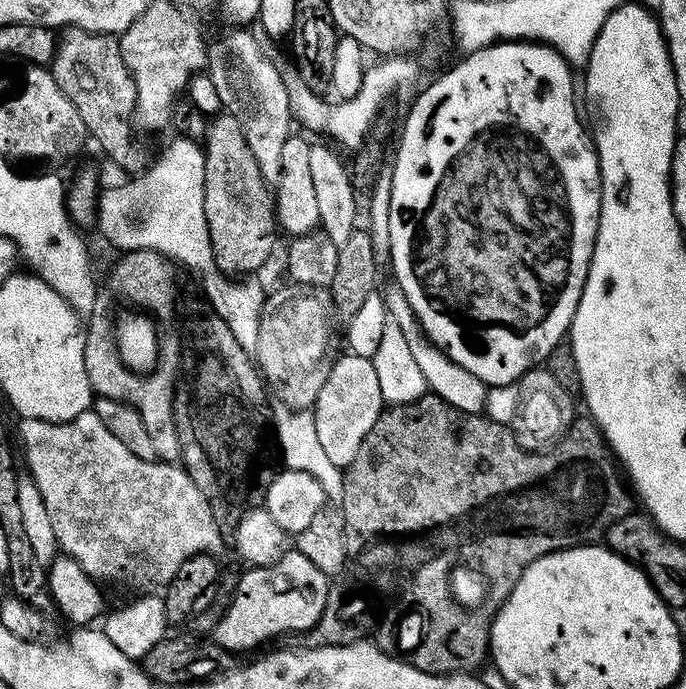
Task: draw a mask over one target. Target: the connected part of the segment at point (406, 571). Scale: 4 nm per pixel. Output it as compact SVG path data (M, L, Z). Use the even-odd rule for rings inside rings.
M433 394L420 396L414 402L385 407L384 411L380 413L378 422L374 422L374 426L370 426L370 434L366 434L366 438L362 438L362 446L358 446L358 454L354 454L354 462L350 462L348 467L343 469L344 489L340 495L338 508L344 516L345 564L339 575L328 585L328 597L326 598L326 606L322 610L322 618L318 618L315 628L307 633L307 643L310 645L313 640L337 640L339 644L348 645L354 641L369 640L386 653L392 654L398 651L406 661L422 671L471 673L476 670L476 667L483 660L486 660L490 652L488 639L492 633L492 619L499 612L500 607L504 605L506 598L514 590L514 586L518 586L524 571L535 560L549 556L552 552L561 552L564 548L582 548L585 544L596 544L599 541L599 536L601 539L607 533L608 527L614 522L618 522L618 518L626 518L628 512L618 508L618 504L614 504L614 500L610 500L606 494L600 494L600 492L586 494L584 492L586 476L588 476L588 472L584 468L584 438L588 434L594 434L596 422L591 418L583 419L573 419L571 428L547 450L528 452L517 443L516 436L513 435L509 425L494 422L486 414L467 413L466 410L460 410L457 406L452 406L449 402ZM460 534L470 534L470 540L482 542L482 544L492 542L488 538L494 538L494 544L490 544L490 548L502 550L502 558L510 556L510 580L508 582L504 582L504 578L502 578L502 582L496 584L494 582L496 570L490 566L482 566L478 569L480 575L484 577L486 591L481 603L469 608L459 604L452 596L450 587L450 573L458 564L456 559L461 559L465 555L462 546L460 546L462 544ZM436 619L438 619L437 629L432 632L432 620Z

